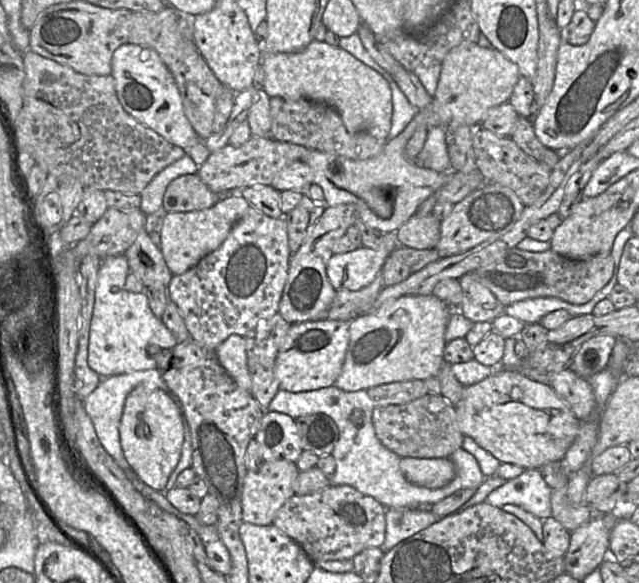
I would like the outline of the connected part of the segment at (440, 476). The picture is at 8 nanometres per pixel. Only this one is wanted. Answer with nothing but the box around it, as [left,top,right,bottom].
[399,457,455,489]

